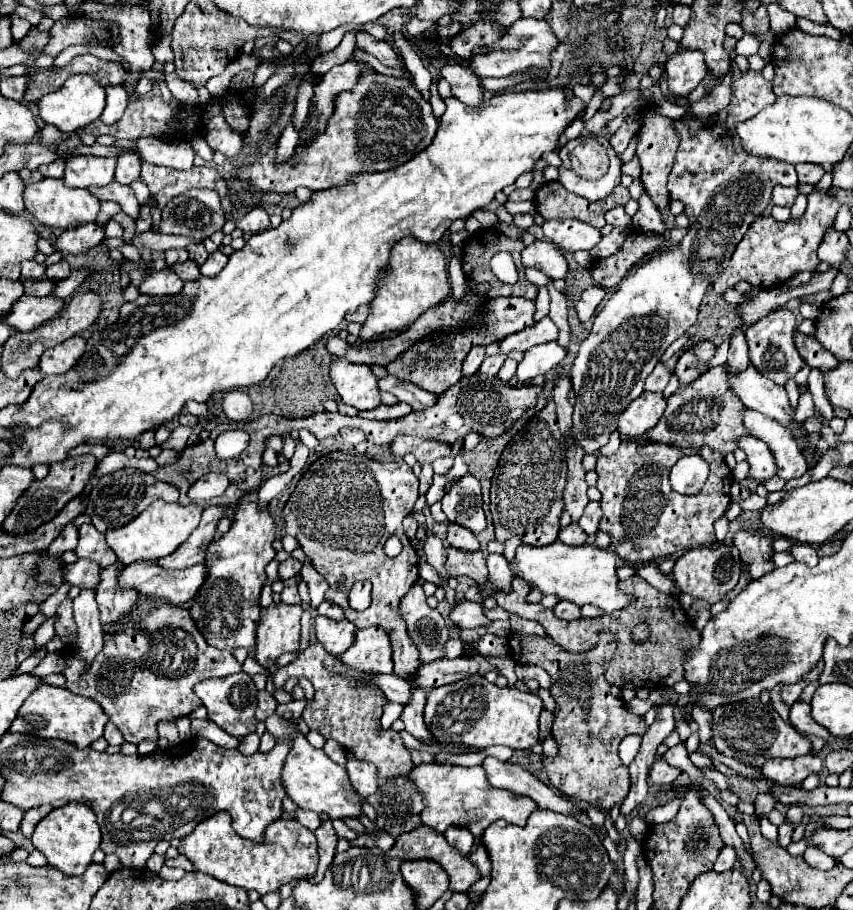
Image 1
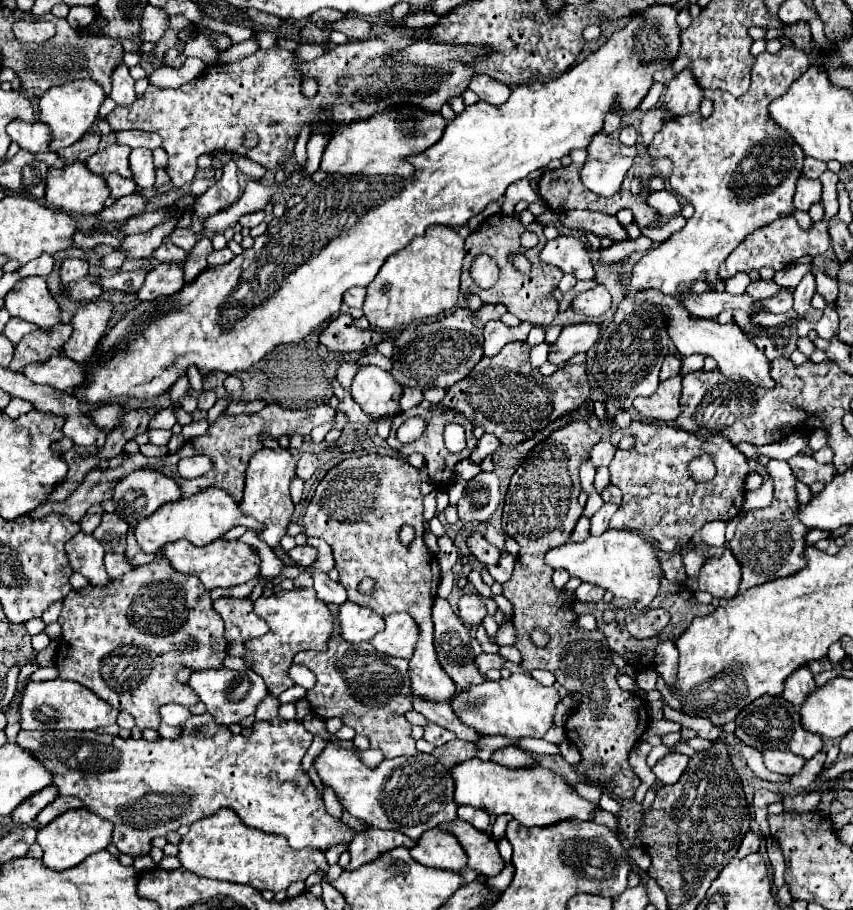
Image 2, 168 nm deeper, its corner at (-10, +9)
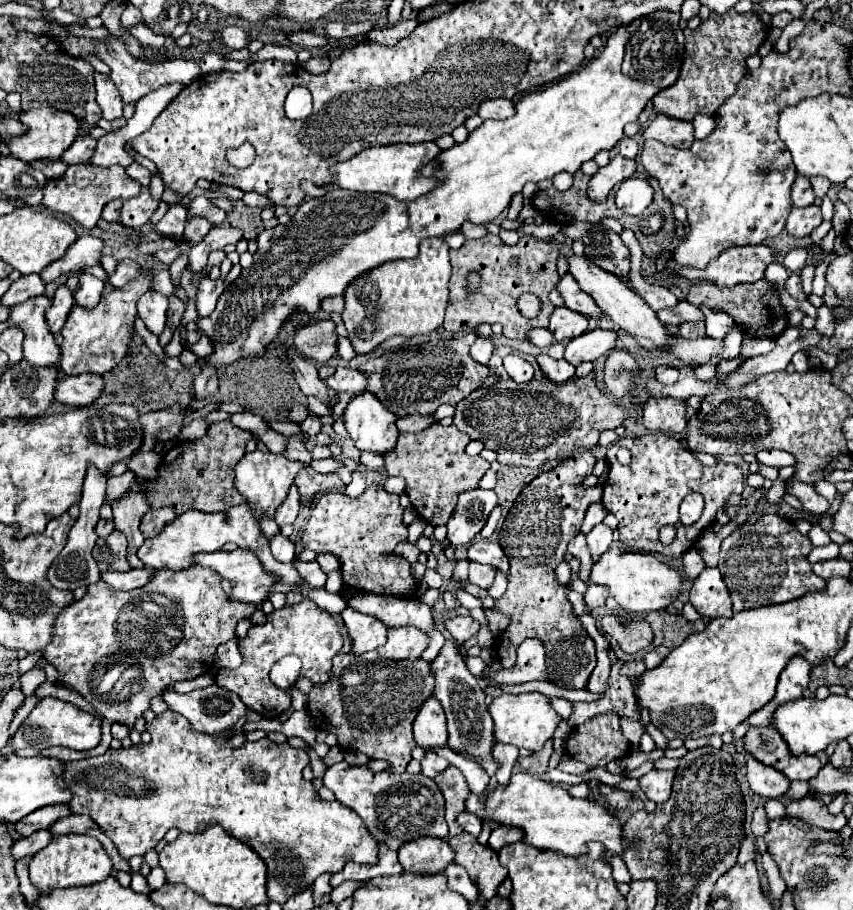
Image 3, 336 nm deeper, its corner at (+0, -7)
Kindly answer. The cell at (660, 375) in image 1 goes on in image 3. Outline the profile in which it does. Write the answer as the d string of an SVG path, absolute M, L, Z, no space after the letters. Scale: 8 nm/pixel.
M657 366L657 380L661 384L675 384L677 382L677 368L669 368L669 366Z

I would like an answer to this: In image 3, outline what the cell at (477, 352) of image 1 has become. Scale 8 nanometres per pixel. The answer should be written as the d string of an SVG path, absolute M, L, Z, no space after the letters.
M479 336L479 338L475 340L475 344L471 346L471 356L473 356L473 360L477 360L479 364L489 364L493 352L495 352L495 344L493 344L491 338Z

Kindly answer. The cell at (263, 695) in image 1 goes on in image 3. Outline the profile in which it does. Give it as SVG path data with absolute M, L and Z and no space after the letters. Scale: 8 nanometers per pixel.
M303 600L297 606L285 606L281 610L273 610L271 614L267 614L267 622L263 626L251 626L247 636L239 642L243 664L233 670L231 668L219 670L215 682L239 694L241 700L251 710L265 714L267 718L277 718L291 706L291 696L289 692L277 688L269 680L271 666L283 656L295 654L303 662L299 676L305 676L315 684L323 684L329 678L331 660L341 650L341 644L343 644L343 638L339 634L339 626L335 624L335 620L327 612L321 612L311 600Z

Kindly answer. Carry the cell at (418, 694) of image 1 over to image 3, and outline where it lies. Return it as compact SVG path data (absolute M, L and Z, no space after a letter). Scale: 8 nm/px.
M427 752L425 758L421 760L421 772L423 772L425 776L431 776L431 778L437 776L439 772L443 772L447 766L449 766L449 762L447 762L445 758L433 754L433 752Z

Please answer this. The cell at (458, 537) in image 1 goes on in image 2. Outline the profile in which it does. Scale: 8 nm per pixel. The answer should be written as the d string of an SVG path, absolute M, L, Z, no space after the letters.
M471 534L471 538L467 540L467 546L471 550L471 554L481 562L481 564L497 564L501 550L493 544L489 544L481 534Z

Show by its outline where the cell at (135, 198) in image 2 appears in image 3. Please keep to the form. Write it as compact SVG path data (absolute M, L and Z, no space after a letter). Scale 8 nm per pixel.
M141 188L141 194L139 196L133 196L131 200L125 200L123 202L123 208L121 208L121 216L119 216L119 222L123 226L131 226L131 228L139 228L143 224L149 222L151 214L155 212L159 200L151 198L149 190L147 188Z

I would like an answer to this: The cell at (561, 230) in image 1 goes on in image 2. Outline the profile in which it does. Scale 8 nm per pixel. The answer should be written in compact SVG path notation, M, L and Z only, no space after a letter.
M567 210L559 214L559 222L575 230L591 230L595 236L607 237L613 242L627 240L627 230L619 224L615 215L591 212L591 210Z

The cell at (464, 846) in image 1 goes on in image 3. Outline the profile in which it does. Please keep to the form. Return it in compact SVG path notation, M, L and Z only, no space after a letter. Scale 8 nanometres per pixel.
M461 812L459 818L457 818L457 824L459 824L459 828L463 832L469 832L475 838L481 834L481 822L479 822L479 818L477 816L471 816L469 812Z

